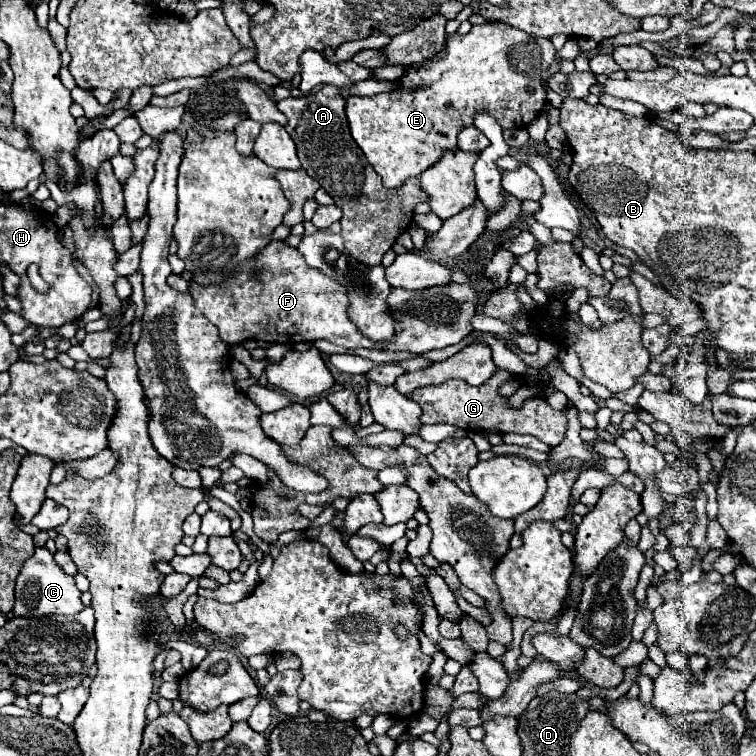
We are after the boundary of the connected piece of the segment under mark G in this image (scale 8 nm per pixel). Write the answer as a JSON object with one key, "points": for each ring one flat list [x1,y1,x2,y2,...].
{"points":[[496,369,496,373,482,385,472,387,462,379,450,379,440,385,430,385,416,389,410,393,410,399,416,401,422,407,422,423,450,423,456,427,462,427,466,431,478,431,478,433,494,433,498,431,500,435,504,433,528,433,538,439,544,439,550,447,558,445,568,429,568,417,566,409,554,409,546,403,542,397,532,397,522,403,522,407,514,409,510,407,510,399,498,395,498,389,512,381,520,379,514,373,508,373,506,369]]}

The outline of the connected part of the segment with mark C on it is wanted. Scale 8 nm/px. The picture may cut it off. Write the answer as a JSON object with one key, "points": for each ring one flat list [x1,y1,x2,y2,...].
{"points":[[38,547,36,553,24,563,18,579,16,579,16,603,14,603,14,615,18,617,42,617,50,613,60,615,74,615,84,605,80,601,80,591,74,583,74,577,66,575,54,561,52,553,46,547]]}

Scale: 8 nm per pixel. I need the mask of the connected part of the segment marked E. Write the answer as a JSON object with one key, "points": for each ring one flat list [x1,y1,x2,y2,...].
{"points":[[506,23,474,25,466,35,460,35,456,31,446,37,444,57,438,61,424,61,418,67,408,65,404,69,404,75,398,79,398,89,372,97,346,99,346,117,352,139,364,151,374,171,382,177,382,183,386,187,400,187,404,179,418,177,422,171,438,163,444,151,458,149,456,137,460,129,464,129,464,125,474,125,474,117,482,109,494,115,502,129,528,127,546,105,546,91,542,89,540,75,554,63,554,59,556,51,550,39,532,37]]}

